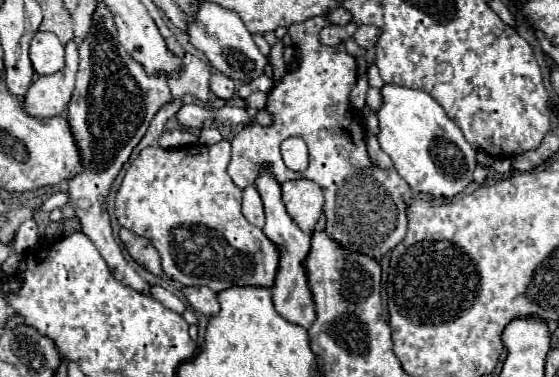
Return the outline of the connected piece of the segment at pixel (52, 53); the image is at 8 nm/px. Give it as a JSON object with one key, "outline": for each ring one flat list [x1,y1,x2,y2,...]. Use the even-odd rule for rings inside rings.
{"outline":[[38,31,30,43,30,59,38,75,52,75,64,67,64,45,56,35]]}

